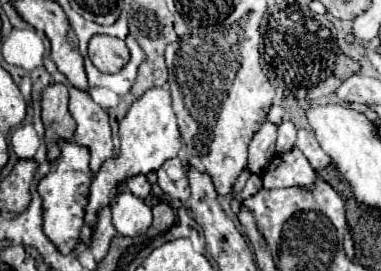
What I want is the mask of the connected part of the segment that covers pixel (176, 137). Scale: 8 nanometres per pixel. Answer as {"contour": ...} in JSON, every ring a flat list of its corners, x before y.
{"contour":[[164,86,150,88,142,98,138,98,132,104,126,118,120,122,120,156,106,160,106,164,94,176,92,186,90,186,90,198,88,198,84,222,88,226,96,224,98,210,102,206,110,206,112,200,116,198,120,180,158,170,166,160,176,158,180,148,182,148,182,136,180,136,180,130,176,124,174,108,172,108,172,96]]}

